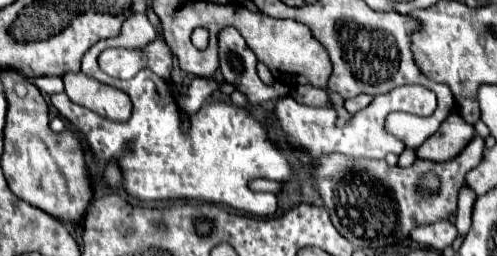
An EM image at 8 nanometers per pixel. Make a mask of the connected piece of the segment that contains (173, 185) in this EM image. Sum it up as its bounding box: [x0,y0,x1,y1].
[51,69,291,217]

